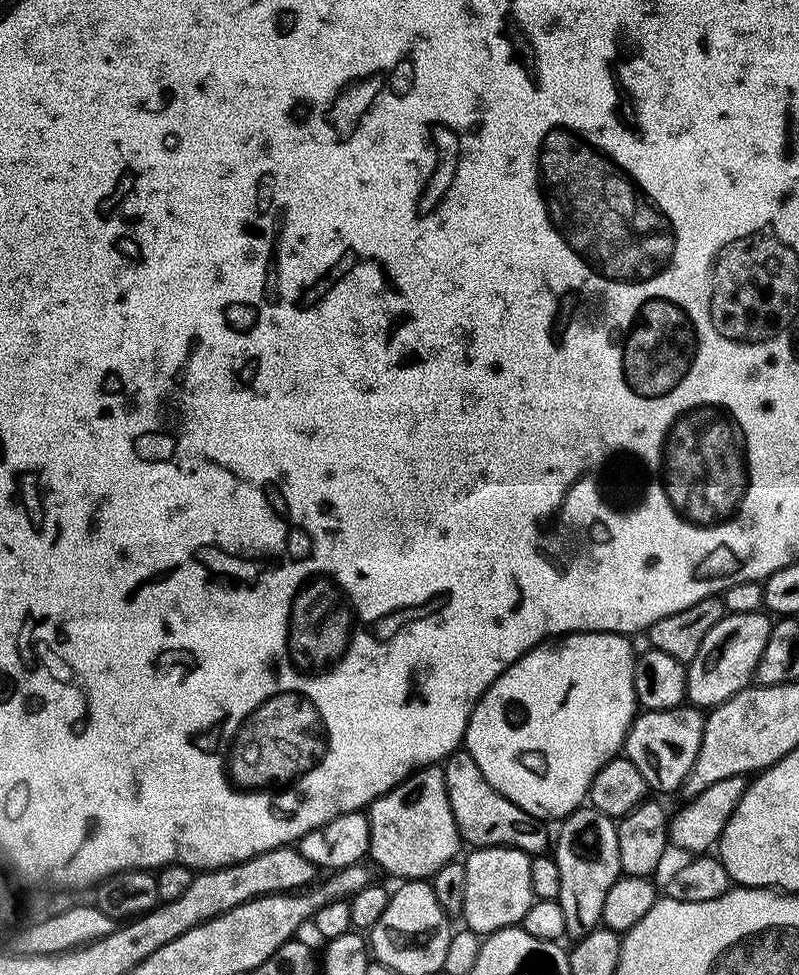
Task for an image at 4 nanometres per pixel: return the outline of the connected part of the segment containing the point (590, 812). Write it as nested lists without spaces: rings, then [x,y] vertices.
[[[591,806],[579,808],[559,828],[560,845],[556,852],[554,848],[554,859],[562,874],[562,894],[558,903],[567,939],[575,942],[603,925],[606,898],[610,898],[610,890],[614,890],[624,876],[620,830],[617,821]]]

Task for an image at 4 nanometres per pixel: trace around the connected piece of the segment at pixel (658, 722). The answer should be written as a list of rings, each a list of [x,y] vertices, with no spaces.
[[[685,706],[665,712],[644,712],[637,715],[624,744],[627,763],[646,778],[649,789],[679,793],[698,762],[705,734],[706,716],[701,709]]]

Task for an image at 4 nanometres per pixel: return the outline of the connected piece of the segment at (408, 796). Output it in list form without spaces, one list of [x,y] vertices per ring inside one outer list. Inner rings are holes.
[[[433,766],[431,768],[423,768],[420,772],[410,777],[404,784],[399,784],[392,792],[387,792],[382,798],[378,798],[372,803],[372,807],[367,809],[367,816],[369,822],[372,824],[370,830],[370,856],[371,859],[376,859],[376,864],[384,872],[389,872],[392,876],[397,876],[397,881],[400,882],[411,882],[414,880],[423,880],[425,882],[431,881],[432,877],[438,874],[438,870],[442,870],[442,866],[453,863],[457,859],[456,856],[462,849],[462,841],[460,839],[460,831],[458,830],[458,822],[454,822],[454,810],[450,806],[450,794],[446,790],[446,774],[444,773],[443,767]]]

